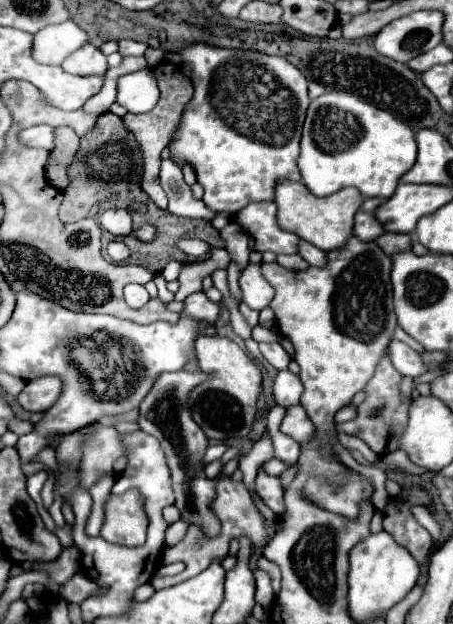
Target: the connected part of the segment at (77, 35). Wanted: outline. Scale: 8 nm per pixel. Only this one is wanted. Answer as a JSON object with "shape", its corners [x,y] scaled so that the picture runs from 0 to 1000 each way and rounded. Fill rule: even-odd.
{"shape":[[[157,32],[135,38],[108,38],[73,54],[73,96],[86,103],[130,106],[143,90],[179,77],[192,67],[192,54]]]}

